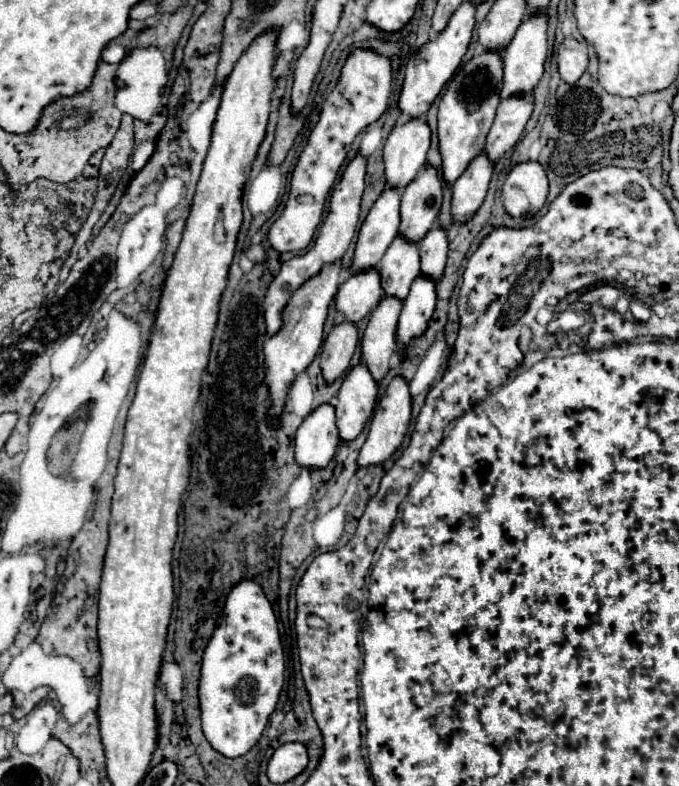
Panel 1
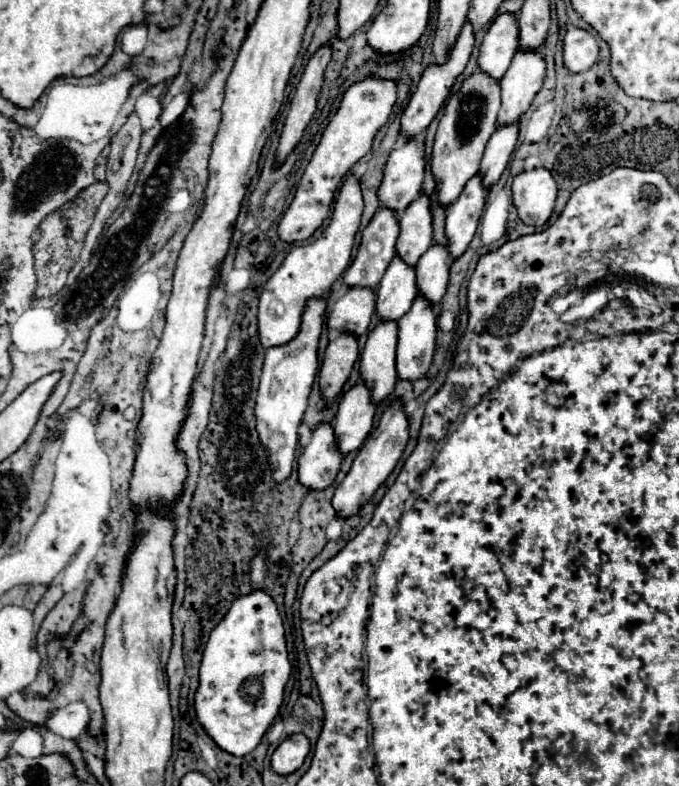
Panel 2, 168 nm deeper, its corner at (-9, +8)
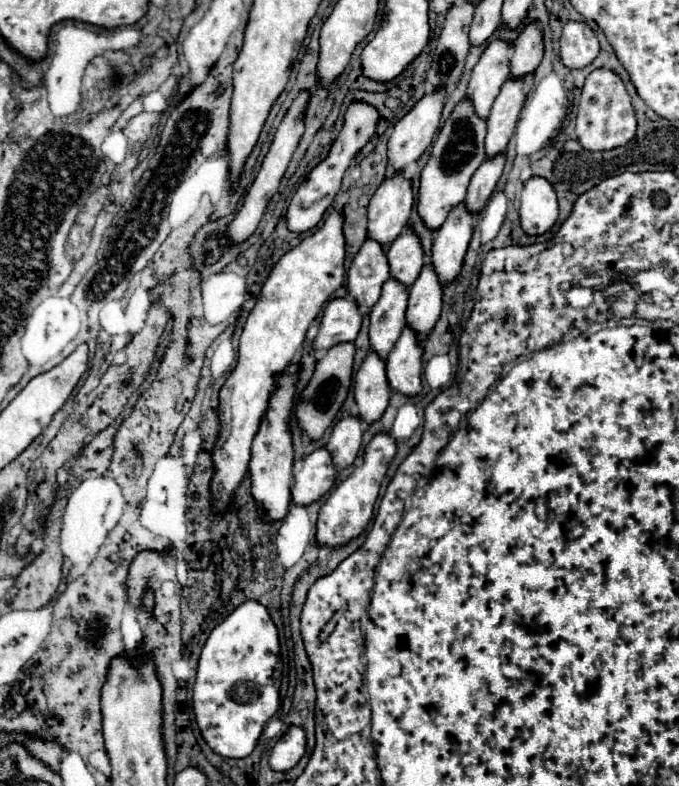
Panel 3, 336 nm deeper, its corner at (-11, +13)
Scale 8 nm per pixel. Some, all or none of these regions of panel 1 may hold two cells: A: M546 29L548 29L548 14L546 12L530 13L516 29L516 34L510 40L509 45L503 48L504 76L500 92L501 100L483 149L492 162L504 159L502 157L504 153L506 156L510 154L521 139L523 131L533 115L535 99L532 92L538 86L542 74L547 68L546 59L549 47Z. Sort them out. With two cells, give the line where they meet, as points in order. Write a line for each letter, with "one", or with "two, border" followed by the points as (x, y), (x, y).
A: two, border (531, 93), (518, 93), (501, 98)

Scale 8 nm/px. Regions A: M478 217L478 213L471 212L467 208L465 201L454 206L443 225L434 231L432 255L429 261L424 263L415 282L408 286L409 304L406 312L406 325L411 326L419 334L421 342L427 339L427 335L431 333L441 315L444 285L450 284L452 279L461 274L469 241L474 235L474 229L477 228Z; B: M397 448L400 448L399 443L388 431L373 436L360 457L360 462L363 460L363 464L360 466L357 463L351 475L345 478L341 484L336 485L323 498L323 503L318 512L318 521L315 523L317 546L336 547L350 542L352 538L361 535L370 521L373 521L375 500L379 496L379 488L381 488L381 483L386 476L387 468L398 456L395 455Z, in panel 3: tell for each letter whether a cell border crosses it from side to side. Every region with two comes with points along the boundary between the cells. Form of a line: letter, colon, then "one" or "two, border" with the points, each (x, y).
A: two, border (428, 261), (433, 264), (443, 285)
B: one

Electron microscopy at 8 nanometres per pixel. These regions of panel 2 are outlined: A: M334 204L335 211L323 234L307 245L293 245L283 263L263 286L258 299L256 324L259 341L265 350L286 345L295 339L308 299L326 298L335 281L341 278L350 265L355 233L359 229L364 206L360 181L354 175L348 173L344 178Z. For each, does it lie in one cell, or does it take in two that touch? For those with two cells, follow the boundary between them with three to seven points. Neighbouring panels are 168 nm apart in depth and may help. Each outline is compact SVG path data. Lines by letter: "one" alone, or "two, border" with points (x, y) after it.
A: one

